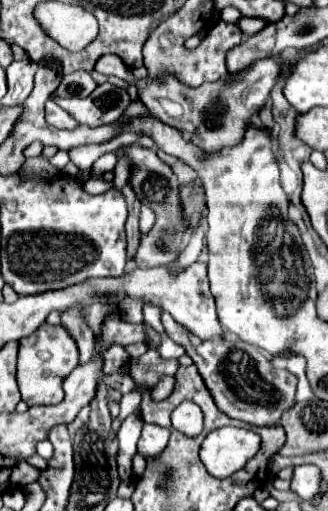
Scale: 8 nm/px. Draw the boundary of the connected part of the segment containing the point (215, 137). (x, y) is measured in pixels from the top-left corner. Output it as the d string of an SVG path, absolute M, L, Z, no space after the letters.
M104 54L102 58L98 58L94 70L106 76L114 74L126 82L134 82L138 86L140 98L158 120L172 128L178 128L180 132L190 134L190 142L194 146L198 146L206 154L212 154L226 146L238 146L238 142L244 140L244 130L254 122L254 116L258 116L260 110L266 106L270 88L274 86L280 74L280 60L256 60L248 70L242 70L240 74L232 74L218 82L212 82L210 86L198 88L186 88L174 76L162 76L158 80L144 78L136 82L132 78L132 72L114 54Z

